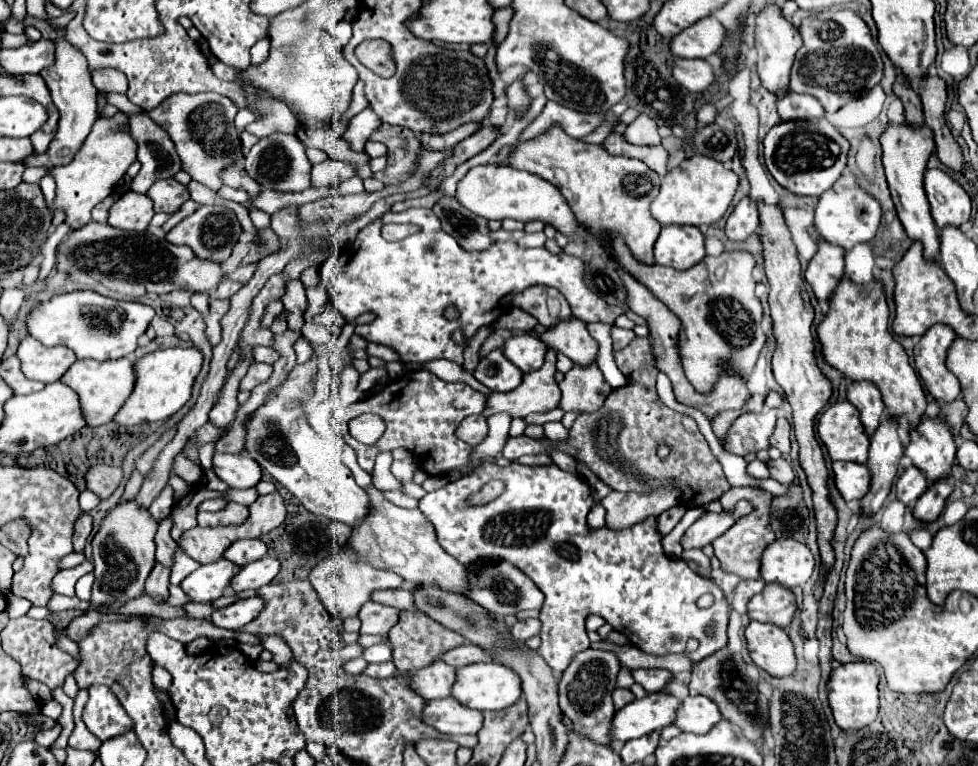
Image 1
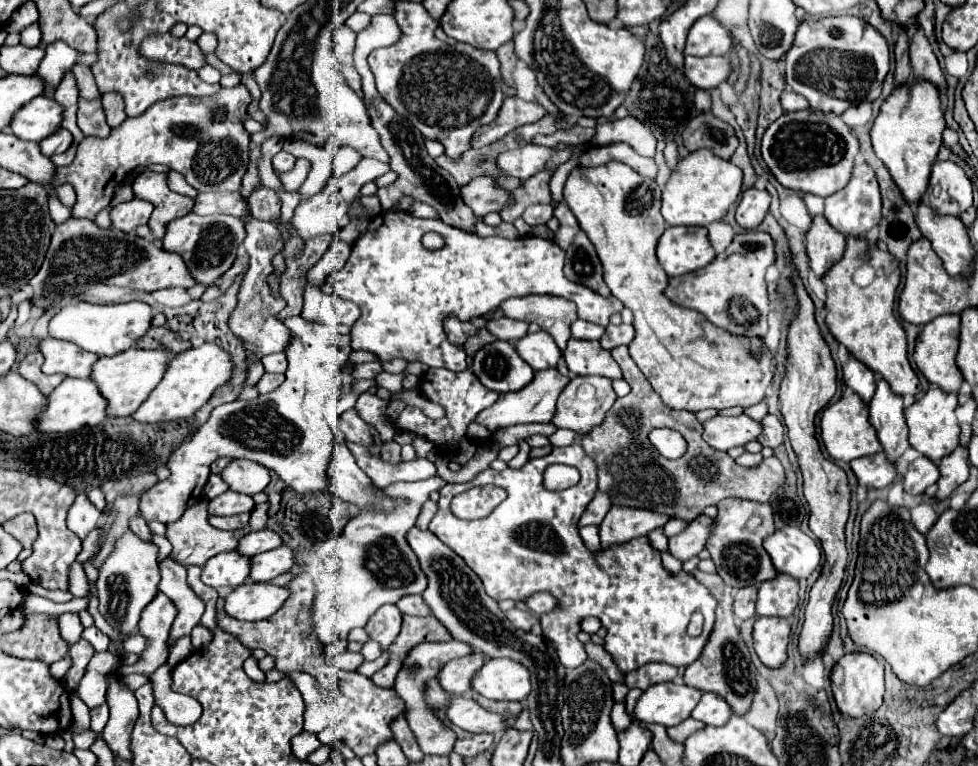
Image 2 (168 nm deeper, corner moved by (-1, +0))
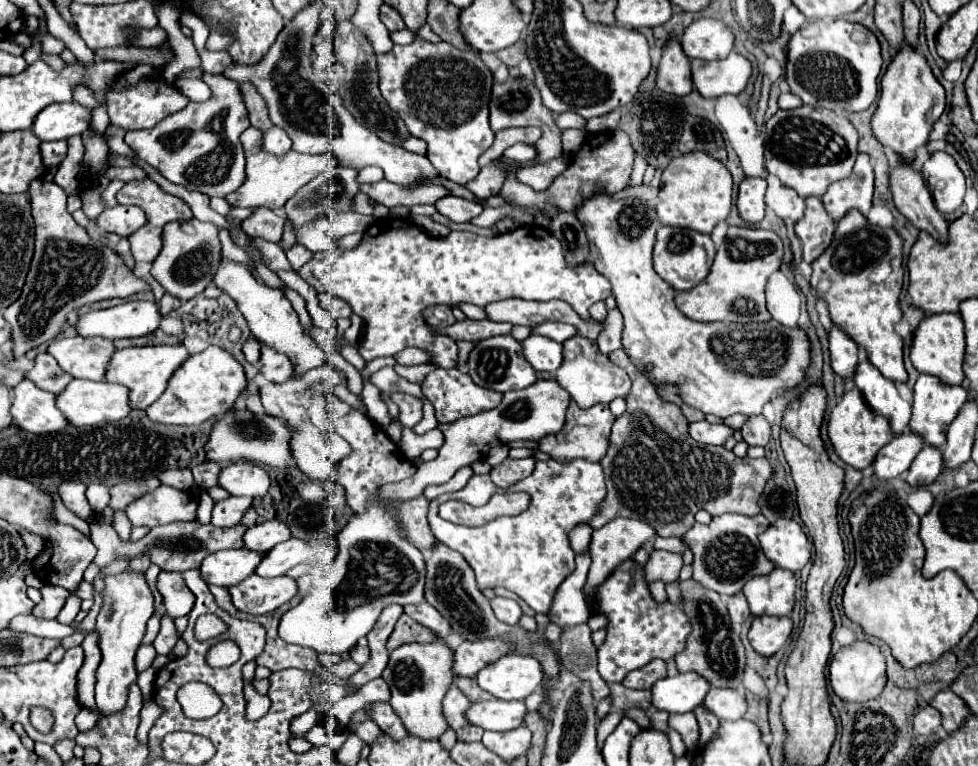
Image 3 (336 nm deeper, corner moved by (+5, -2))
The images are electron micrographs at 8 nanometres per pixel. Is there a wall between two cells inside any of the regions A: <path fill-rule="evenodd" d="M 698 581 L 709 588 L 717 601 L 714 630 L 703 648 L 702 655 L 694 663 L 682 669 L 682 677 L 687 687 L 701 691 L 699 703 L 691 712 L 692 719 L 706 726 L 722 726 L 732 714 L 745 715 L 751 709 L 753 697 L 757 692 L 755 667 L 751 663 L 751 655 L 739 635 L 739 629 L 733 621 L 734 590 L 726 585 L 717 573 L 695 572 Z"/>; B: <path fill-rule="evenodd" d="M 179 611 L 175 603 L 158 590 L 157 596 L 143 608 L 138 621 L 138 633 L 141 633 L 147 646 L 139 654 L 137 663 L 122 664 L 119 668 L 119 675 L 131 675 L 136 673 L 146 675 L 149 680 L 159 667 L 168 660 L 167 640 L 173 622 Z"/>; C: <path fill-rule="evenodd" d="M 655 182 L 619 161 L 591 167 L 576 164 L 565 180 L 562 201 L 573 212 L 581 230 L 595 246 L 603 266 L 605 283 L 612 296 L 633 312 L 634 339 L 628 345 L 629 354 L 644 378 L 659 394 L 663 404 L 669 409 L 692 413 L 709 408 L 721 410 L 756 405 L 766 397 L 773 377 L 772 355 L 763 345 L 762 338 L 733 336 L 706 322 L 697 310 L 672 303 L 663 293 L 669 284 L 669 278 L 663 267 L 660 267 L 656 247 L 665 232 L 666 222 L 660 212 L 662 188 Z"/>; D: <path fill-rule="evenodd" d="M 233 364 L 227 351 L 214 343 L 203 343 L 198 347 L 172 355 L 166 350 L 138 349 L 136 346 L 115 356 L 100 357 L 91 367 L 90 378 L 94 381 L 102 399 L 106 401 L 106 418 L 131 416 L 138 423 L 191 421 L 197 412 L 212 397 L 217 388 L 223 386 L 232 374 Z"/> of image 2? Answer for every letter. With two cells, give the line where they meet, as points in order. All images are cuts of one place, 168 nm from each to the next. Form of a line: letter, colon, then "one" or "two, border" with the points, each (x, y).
A: two, border (702, 692), (711, 691), (718, 694), (732, 713)
B: one
C: one
D: two, border (174, 356), (166, 363), (162, 376), (146, 398), (129, 415)

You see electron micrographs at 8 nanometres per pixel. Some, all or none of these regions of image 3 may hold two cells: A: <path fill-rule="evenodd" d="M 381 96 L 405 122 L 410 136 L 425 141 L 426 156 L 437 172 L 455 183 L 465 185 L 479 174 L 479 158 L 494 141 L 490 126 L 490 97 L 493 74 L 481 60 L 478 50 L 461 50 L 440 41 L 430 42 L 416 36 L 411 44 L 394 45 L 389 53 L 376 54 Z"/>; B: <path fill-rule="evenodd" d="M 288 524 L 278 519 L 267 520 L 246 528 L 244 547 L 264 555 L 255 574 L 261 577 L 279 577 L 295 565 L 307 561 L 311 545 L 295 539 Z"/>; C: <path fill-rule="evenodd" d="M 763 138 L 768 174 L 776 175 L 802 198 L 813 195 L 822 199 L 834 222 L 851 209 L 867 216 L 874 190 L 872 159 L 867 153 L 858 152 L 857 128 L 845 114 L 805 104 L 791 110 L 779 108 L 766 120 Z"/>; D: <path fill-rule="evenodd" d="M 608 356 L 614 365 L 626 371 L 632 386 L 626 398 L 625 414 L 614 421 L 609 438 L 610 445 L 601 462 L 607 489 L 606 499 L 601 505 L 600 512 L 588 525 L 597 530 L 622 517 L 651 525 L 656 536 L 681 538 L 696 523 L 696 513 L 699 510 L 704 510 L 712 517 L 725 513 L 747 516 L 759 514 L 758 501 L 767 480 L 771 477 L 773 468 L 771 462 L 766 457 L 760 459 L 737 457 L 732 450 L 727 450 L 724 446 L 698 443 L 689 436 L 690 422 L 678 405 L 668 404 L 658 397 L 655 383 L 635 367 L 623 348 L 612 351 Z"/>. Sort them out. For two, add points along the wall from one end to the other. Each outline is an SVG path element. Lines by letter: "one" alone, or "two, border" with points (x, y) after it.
A: one
B: two, border (291, 536), (277, 543), (264, 555)
C: two, border (858, 152), (848, 175), (833, 181), (820, 198)
D: one

